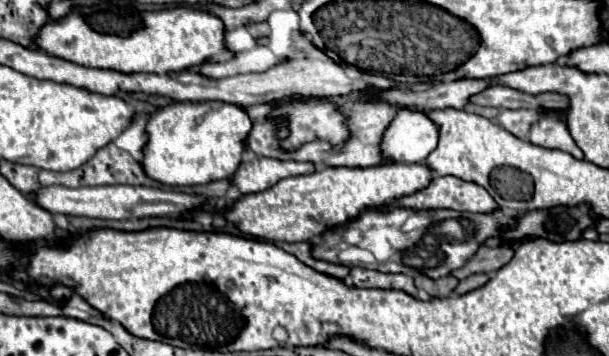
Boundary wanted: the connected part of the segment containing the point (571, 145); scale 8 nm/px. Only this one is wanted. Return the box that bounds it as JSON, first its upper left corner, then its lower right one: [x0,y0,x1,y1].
[529,112,583,160]

